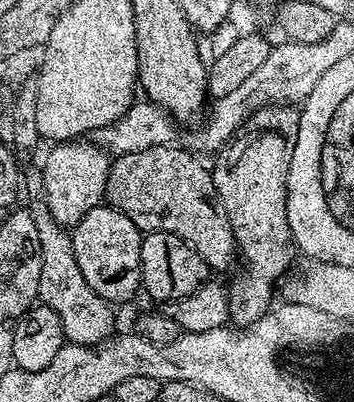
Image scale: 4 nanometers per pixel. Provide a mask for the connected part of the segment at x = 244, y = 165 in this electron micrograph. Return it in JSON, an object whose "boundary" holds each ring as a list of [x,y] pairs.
{"boundary":[[[290,103],[266,105],[263,109],[258,109],[229,142],[228,148],[225,150],[226,157],[220,158],[215,165],[212,165],[218,204],[226,212],[226,218],[232,227],[232,235],[238,245],[241,260],[247,261],[246,270],[228,285],[230,321],[238,327],[252,325],[265,313],[270,312],[272,308],[270,300],[274,297],[274,284],[277,283],[278,277],[285,273],[286,268],[293,263],[294,257],[296,258],[294,236],[288,227],[286,180],[288,179],[288,167],[292,163],[292,151],[296,147],[298,115],[299,110]]]}

